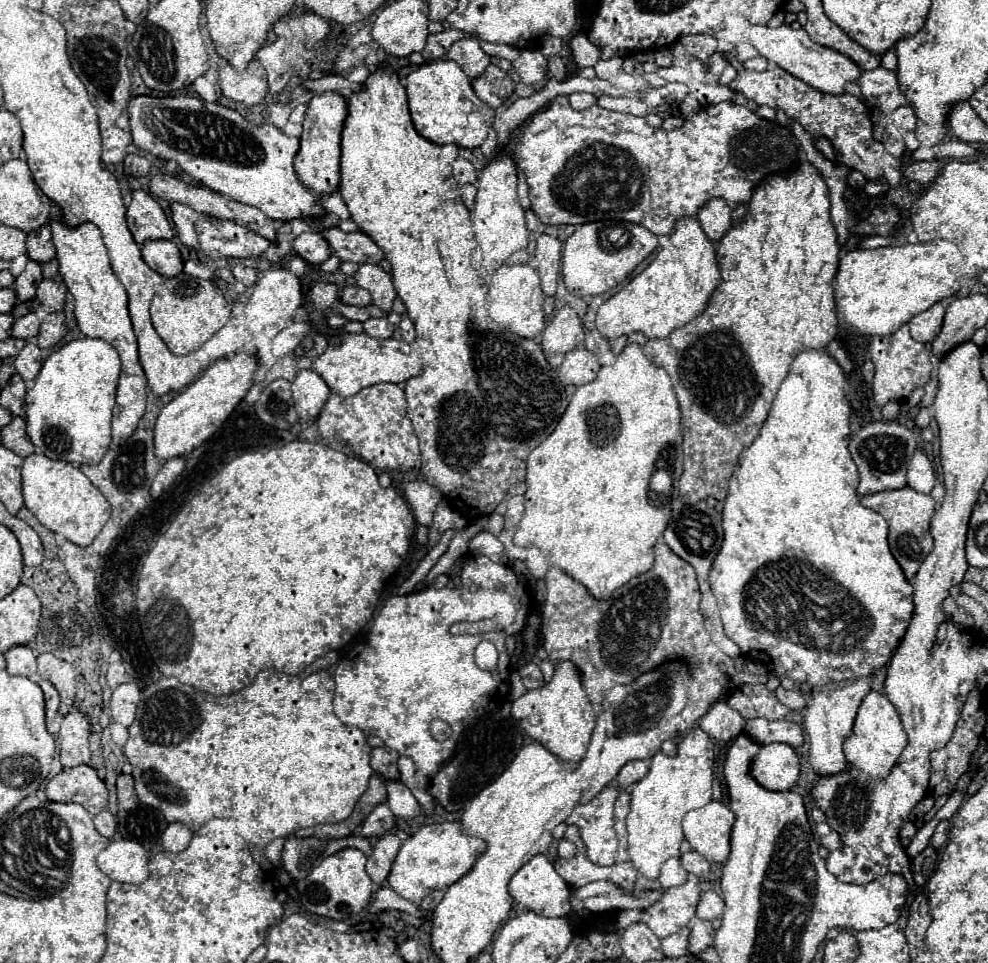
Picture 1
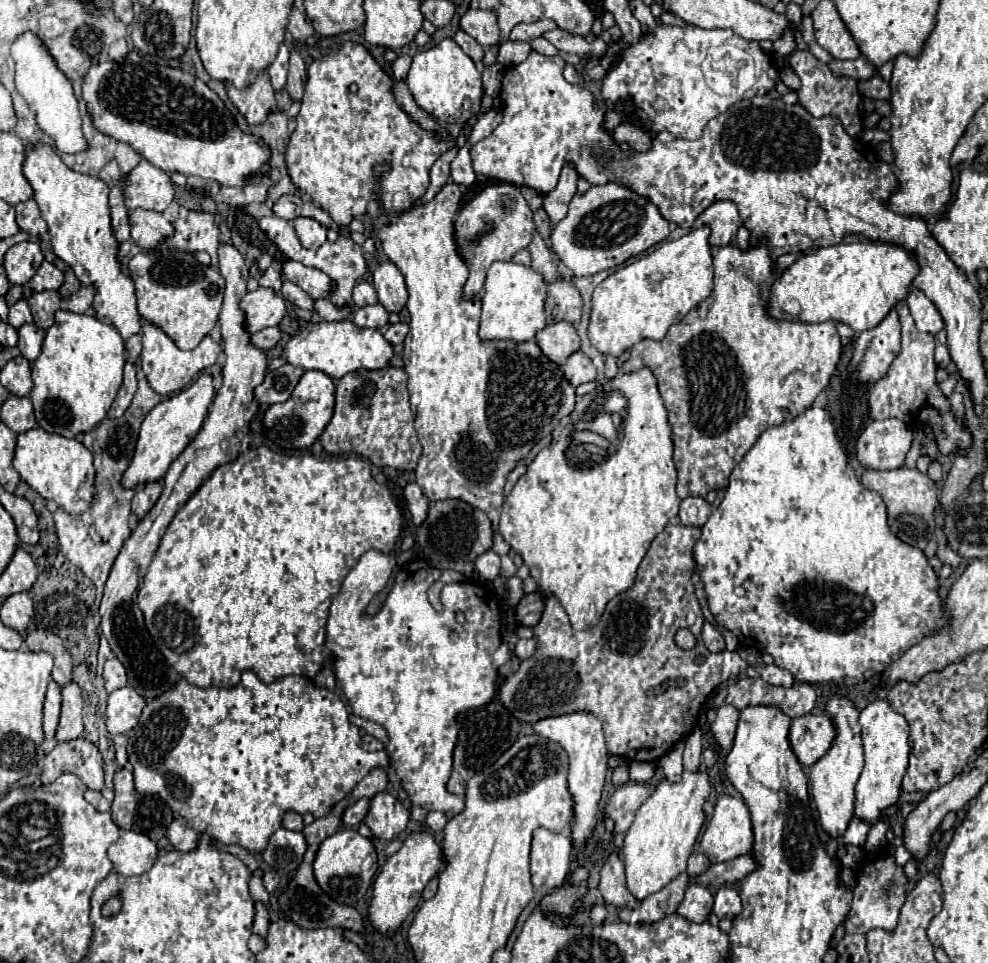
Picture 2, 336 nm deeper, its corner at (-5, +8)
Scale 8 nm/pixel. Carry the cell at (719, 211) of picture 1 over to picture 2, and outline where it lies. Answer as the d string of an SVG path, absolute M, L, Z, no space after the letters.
M716 201L706 211L702 211L702 223L712 229L710 233L710 245L722 247L732 243L736 237L736 231L740 227L740 215L734 201Z

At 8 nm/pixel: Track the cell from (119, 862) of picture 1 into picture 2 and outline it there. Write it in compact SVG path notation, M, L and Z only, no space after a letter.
M126 831L108 847L108 859L120 875L142 875L150 871L158 855L156 843L136 831Z

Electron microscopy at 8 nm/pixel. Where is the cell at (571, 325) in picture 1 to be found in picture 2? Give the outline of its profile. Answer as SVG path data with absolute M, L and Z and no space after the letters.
M558 321L558 323L546 325L542 331L538 331L536 341L538 341L542 353L558 365L564 365L566 359L574 351L580 349L580 337L578 337L574 325L568 321Z

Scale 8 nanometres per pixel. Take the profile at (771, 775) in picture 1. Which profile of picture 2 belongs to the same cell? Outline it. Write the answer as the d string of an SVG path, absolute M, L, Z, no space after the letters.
M804 715L790 725L790 747L802 765L814 765L834 741L834 725L828 715Z

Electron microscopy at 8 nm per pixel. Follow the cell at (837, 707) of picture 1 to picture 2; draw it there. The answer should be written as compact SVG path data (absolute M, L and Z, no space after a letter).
M832 697L826 705L826 715L832 719L836 727L836 739L832 741L832 747L824 757L820 757L812 765L812 795L814 803L820 815L820 823L826 833L832 837L842 835L854 815L854 785L858 781L858 775L862 773L864 765L864 745L862 745L862 733L858 723L858 709L848 697Z

